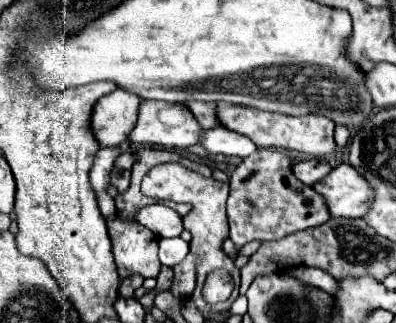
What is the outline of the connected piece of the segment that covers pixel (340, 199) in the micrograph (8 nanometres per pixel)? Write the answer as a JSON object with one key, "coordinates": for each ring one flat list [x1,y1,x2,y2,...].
{"coordinates":[[340,164,326,178,314,184,314,190,326,198,332,216,364,218,372,204,372,186,350,164]]}

